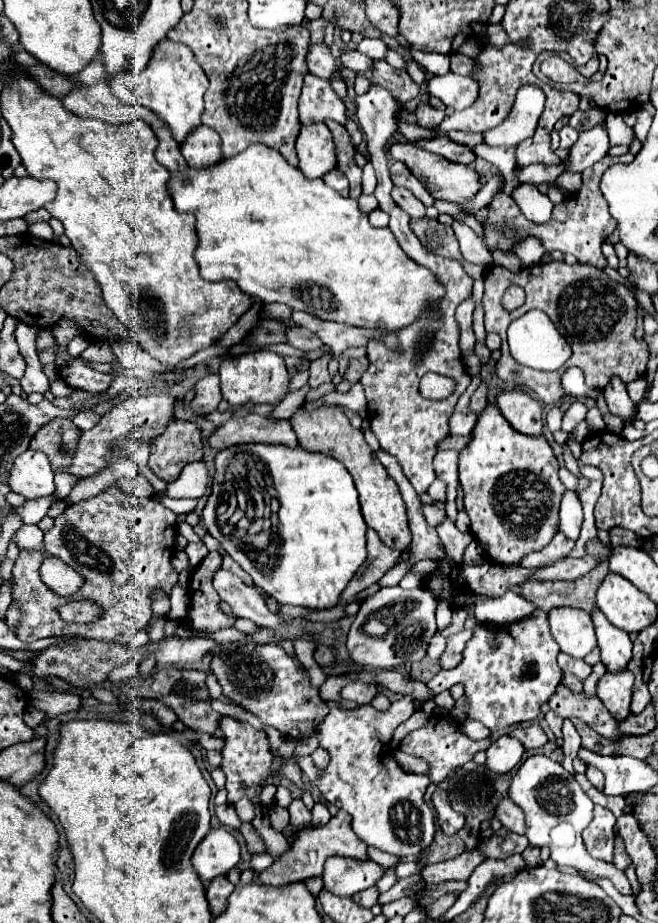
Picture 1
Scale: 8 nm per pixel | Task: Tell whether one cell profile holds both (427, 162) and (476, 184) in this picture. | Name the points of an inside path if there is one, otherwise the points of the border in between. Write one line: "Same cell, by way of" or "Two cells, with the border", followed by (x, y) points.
Same cell, by way of (449, 178)

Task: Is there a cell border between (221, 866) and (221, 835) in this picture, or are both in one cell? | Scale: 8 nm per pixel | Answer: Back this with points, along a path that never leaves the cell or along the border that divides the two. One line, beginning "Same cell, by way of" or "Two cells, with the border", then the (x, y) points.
Same cell, by way of (219, 851)

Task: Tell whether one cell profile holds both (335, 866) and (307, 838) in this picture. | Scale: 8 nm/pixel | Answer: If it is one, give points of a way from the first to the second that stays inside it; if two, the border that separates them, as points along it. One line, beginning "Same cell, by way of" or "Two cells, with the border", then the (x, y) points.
Two cells, with the border (322, 876), (324, 863), (326, 862), (326, 859), (329, 859), (330, 857), (338, 856), (357, 860), (369, 859)

